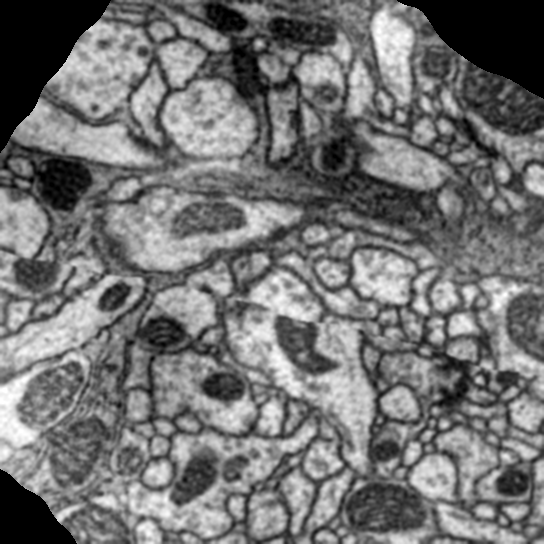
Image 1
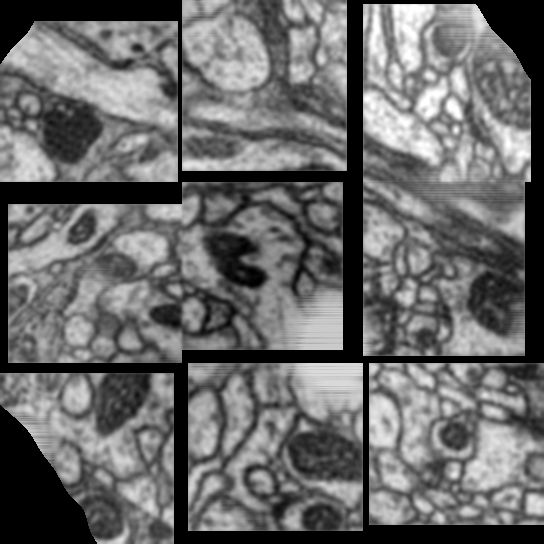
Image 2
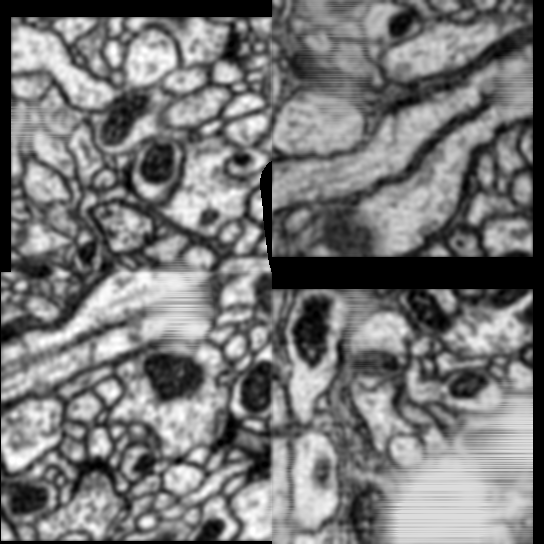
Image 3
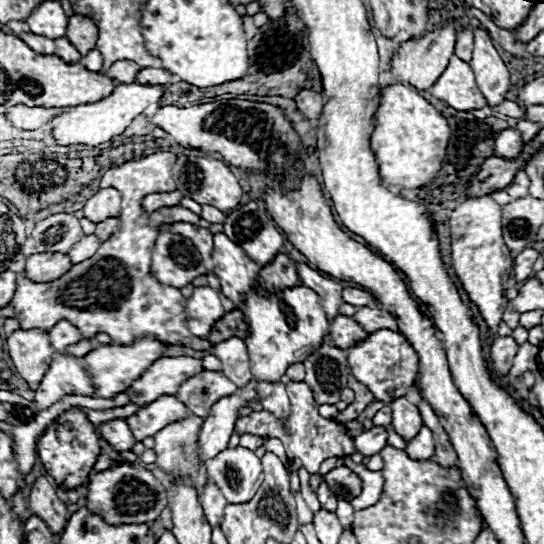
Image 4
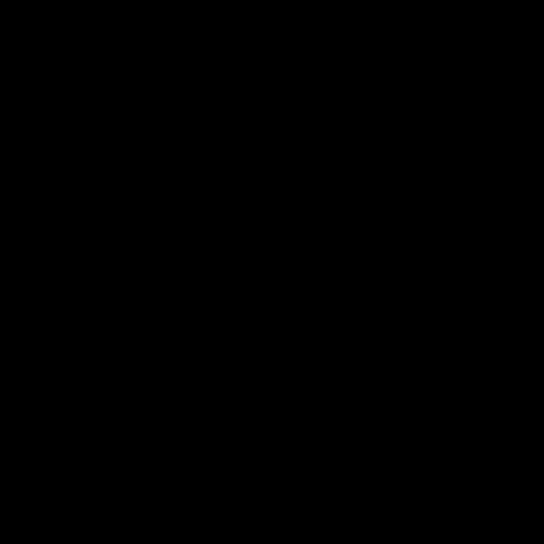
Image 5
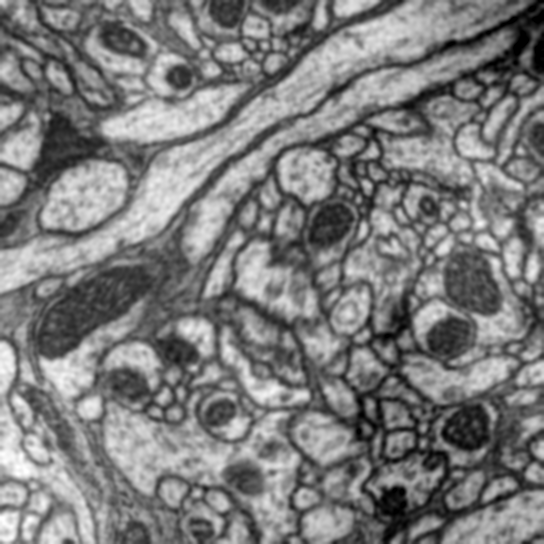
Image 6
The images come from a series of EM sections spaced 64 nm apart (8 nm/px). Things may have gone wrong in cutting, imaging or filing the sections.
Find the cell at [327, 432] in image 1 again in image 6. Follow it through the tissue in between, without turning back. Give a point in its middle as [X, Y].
[318, 343]

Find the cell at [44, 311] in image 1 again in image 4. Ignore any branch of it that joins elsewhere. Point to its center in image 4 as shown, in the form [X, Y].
[159, 77]

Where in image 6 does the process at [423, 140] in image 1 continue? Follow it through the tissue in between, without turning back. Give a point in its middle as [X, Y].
[227, 52]

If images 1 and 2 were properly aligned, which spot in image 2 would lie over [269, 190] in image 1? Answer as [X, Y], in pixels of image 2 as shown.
[274, 130]

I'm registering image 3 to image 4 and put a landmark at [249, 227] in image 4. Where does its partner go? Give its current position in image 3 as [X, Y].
[430, 309]

